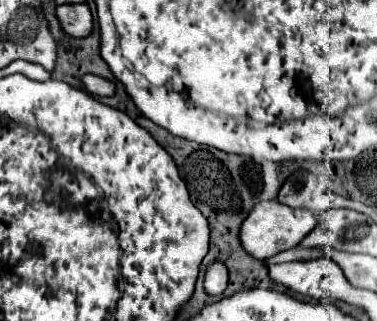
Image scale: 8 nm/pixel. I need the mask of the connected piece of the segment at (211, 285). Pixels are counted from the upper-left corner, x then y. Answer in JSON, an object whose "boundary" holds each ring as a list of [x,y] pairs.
{"boundary":[[[213,263],[205,275],[205,293],[211,297],[221,297],[227,289],[227,269],[221,263]]]}

